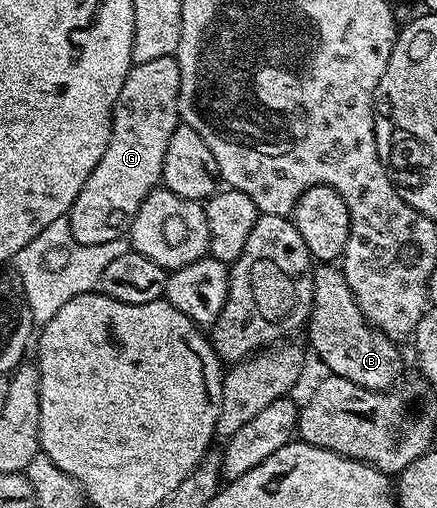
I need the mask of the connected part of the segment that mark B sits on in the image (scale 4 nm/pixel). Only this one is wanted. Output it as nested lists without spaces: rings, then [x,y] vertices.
[[[317,265],[313,268],[313,308],[309,311],[308,331],[313,351],[321,358],[328,374],[349,379],[372,391],[387,391],[398,386],[403,369],[401,347],[363,317],[340,266]]]

